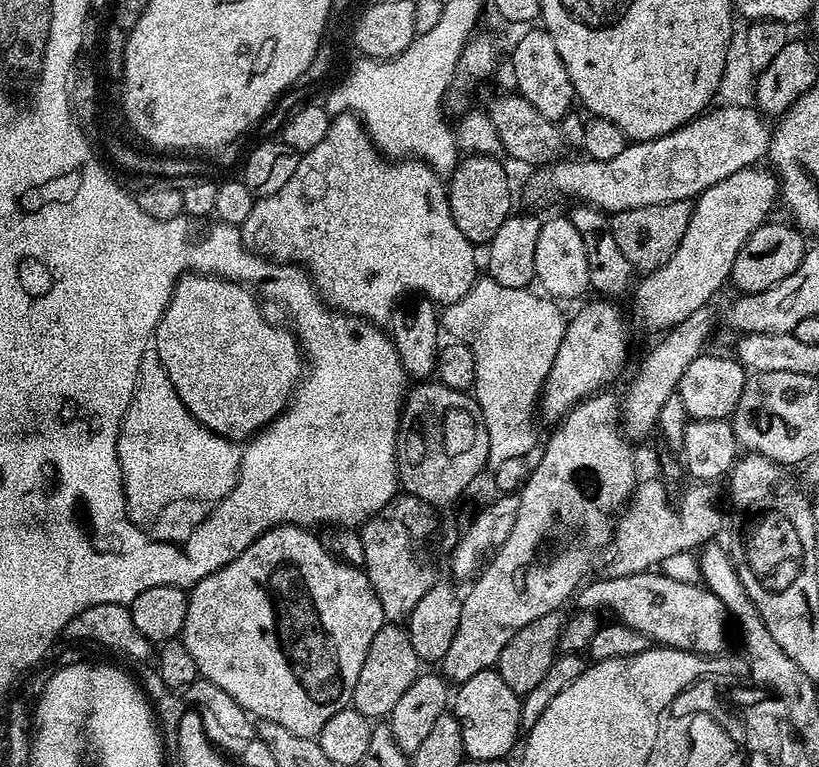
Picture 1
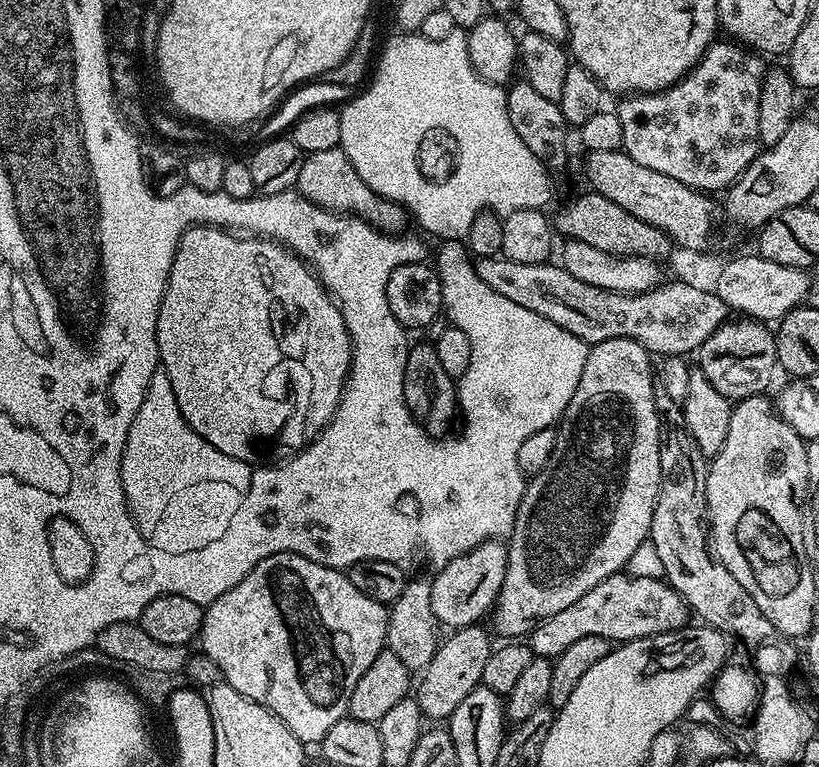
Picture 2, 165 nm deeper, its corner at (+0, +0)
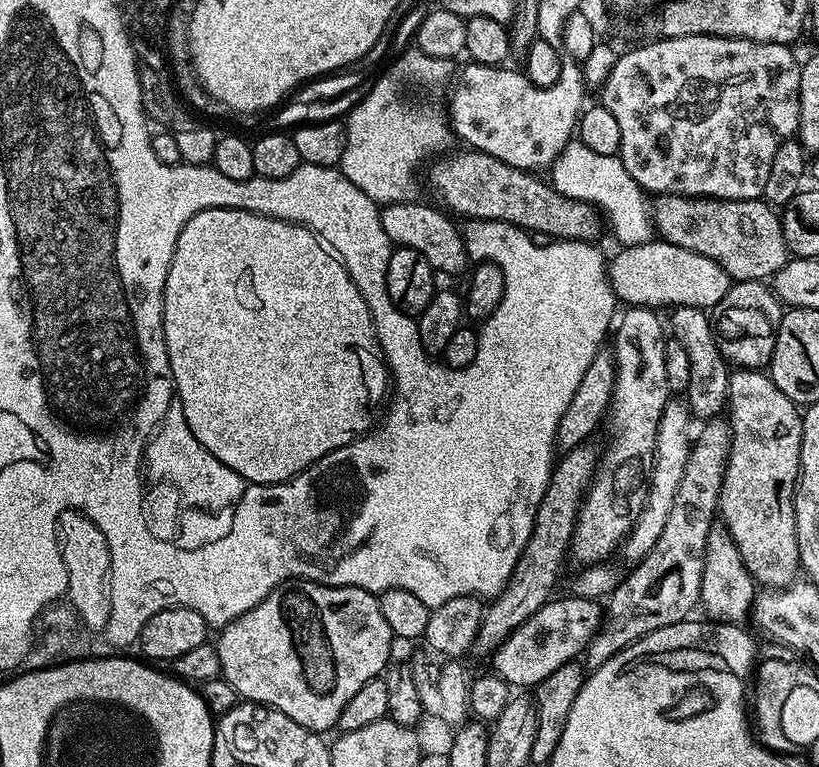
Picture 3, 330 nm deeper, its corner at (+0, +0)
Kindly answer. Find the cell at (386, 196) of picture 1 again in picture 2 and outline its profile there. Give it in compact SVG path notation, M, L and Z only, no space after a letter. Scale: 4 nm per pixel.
M341 147L330 150L318 150L305 155L302 162L302 174L298 174L295 191L300 192L307 200L323 208L331 208L341 214L361 216L382 232L400 234L406 221L406 213L400 205L374 194L362 178L358 178L358 170L350 166L350 158L346 158Z

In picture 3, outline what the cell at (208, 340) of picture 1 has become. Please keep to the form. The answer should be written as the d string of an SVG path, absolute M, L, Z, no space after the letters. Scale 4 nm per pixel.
M237 208L202 210L182 226L164 287L164 341L170 358L172 381L176 383L175 399L180 400L186 423L194 437L219 462L237 472L249 485L281 484L309 468L318 458L354 442L373 427L372 412L380 404L384 391L390 388L390 373L380 352L370 306L352 281L343 264L308 227L275 220L257 212Z

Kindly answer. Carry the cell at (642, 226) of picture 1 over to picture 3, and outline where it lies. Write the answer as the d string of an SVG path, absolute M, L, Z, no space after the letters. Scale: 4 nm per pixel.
M475 150L463 151L453 151L433 163L437 164L432 168L432 184L437 194L444 199L443 207L449 213L457 217L464 216L469 221L501 220L529 234L541 232L557 240L592 242L597 239L595 236L600 232L600 224L602 228L602 220L591 204L564 197L551 183L544 181L543 184L536 177L539 175L510 166L490 154Z

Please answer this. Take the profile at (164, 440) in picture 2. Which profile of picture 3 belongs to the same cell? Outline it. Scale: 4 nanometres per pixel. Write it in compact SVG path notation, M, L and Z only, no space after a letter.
M173 399L171 406L160 421L159 427L149 437L145 445L145 475L154 482L168 484L192 484L198 490L186 488L190 494L190 516L184 516L184 546L200 546L210 540L223 543L231 530L233 518L230 516L230 504L237 504L246 492L246 481L225 463L219 462L214 454L206 450L186 423L180 400Z

